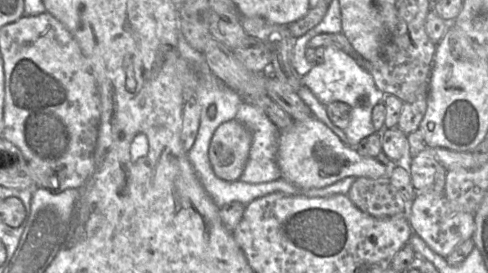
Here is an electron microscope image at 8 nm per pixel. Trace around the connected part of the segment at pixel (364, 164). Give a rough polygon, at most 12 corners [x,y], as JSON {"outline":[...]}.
{"outline":[[315,116],[281,130],[281,178],[324,188],[391,168]]}

